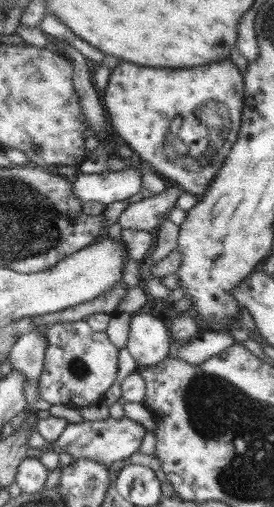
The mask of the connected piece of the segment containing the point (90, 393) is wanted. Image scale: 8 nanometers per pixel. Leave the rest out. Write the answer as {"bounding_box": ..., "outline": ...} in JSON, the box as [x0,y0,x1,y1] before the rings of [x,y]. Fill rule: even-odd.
{"bounding_box":[30,320,118,406],"outline":[[[86,320],[73,322],[56,322],[54,325],[30,326],[31,331],[40,331],[46,339],[46,353],[44,367],[37,381],[39,395],[43,401],[51,405],[77,405],[89,406],[92,403],[102,401],[108,388],[114,383],[118,372],[118,347],[114,345],[106,332],[94,331]]]}

